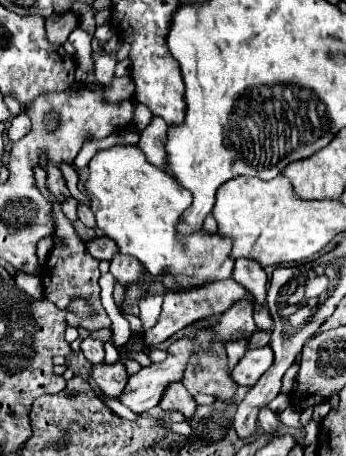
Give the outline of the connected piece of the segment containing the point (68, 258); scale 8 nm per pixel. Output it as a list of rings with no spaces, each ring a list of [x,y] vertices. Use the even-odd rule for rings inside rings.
[[[58,204],[54,206],[54,220],[56,220],[56,238],[60,238],[62,242],[54,246],[48,262],[42,268],[44,298],[50,300],[50,302],[54,302],[60,310],[66,310],[68,302],[74,296],[82,296],[82,298],[86,298],[94,306],[96,316],[90,316],[92,320],[80,320],[76,314],[66,314],[66,326],[84,328],[88,332],[94,332],[94,330],[100,330],[100,328],[110,328],[110,318],[108,318],[106,310],[100,304],[100,286],[98,286],[100,270],[98,270],[98,260],[88,254],[86,244],[78,238],[72,222],[62,214],[62,208]]]

